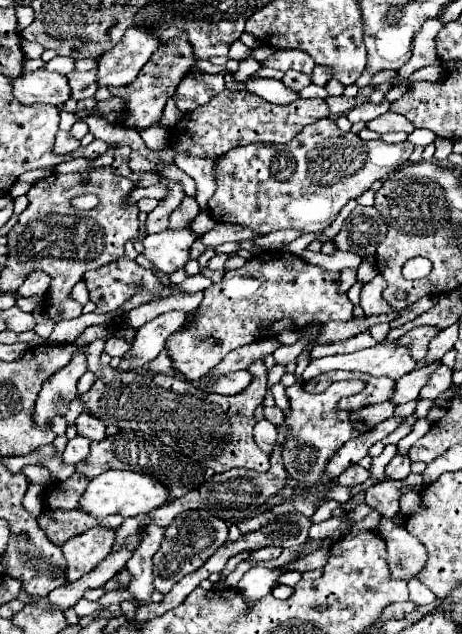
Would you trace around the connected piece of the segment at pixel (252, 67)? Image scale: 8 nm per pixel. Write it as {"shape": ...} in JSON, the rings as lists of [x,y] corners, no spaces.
{"shape":[[[247,58],[246,61],[242,61],[242,65],[240,65],[240,71],[236,73],[236,78],[243,82],[247,77],[250,77],[252,73],[256,73],[260,69],[260,63],[258,61],[254,61],[254,58]]]}

